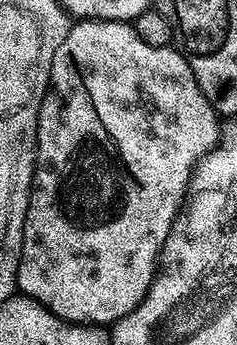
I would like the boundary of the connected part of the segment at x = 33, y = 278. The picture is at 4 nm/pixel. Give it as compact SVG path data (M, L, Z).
M82 19L74 22L67 37L63 37L63 45L55 49L49 74L49 90L41 99L37 118L37 166L33 169L33 188L29 191L29 204L25 210L17 291L41 303L51 313L55 313L55 317L66 319L69 323L112 325L131 313L131 309L143 301L147 289L153 283L161 247L183 205L189 176L197 162L216 145L218 134L218 113L209 104L207 97L203 97L203 89L199 89L199 81L195 81L195 73L191 73L191 65L187 65L180 51L172 46L152 47L139 41L139 33L132 22L116 23L110 19Z

